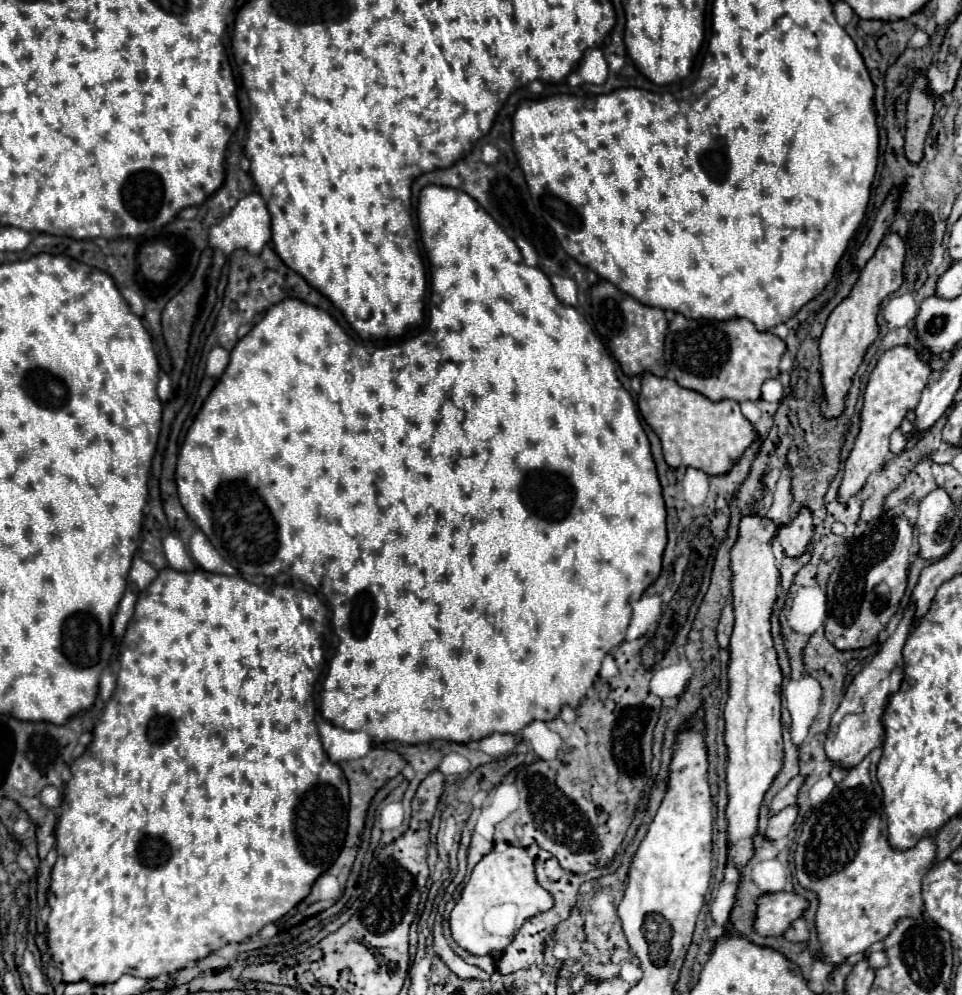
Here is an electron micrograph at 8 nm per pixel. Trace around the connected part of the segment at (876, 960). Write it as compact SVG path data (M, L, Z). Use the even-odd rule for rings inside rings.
M882 941L880 943L874 943L866 951L866 957L868 957L868 961L870 961L870 965L874 969L880 969L880 967L884 967L884 963L888 963L888 955L884 955L884 943Z

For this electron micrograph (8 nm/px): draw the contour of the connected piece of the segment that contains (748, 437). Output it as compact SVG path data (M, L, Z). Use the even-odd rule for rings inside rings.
M650 373L642 375L642 391L638 395L638 409L652 431L660 437L664 459L672 469L694 467L710 477L724 475L736 459L758 439L754 425L742 415L736 401L710 401L704 395L680 387L676 381L660 379Z

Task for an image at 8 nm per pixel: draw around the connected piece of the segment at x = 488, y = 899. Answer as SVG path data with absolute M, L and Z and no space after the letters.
M516 845L494 849L474 867L470 881L462 889L462 895L450 913L452 937L472 955L502 953L504 947L512 943L524 921L552 909L552 903L552 895L536 881L534 859L530 859L526 849Z

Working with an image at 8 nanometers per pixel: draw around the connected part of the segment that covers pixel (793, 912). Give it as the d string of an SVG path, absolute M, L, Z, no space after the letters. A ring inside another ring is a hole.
M766 893L758 901L756 931L760 935L784 935L788 923L802 917L808 909L808 901L798 893Z

